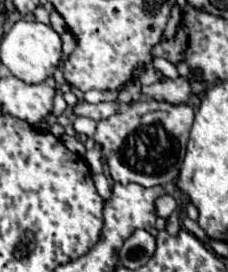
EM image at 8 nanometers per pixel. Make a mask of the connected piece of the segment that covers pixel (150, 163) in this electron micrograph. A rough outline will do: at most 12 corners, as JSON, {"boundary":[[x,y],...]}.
{"boundary":[[143,100],[99,120],[119,184],[179,176],[193,108]]}

